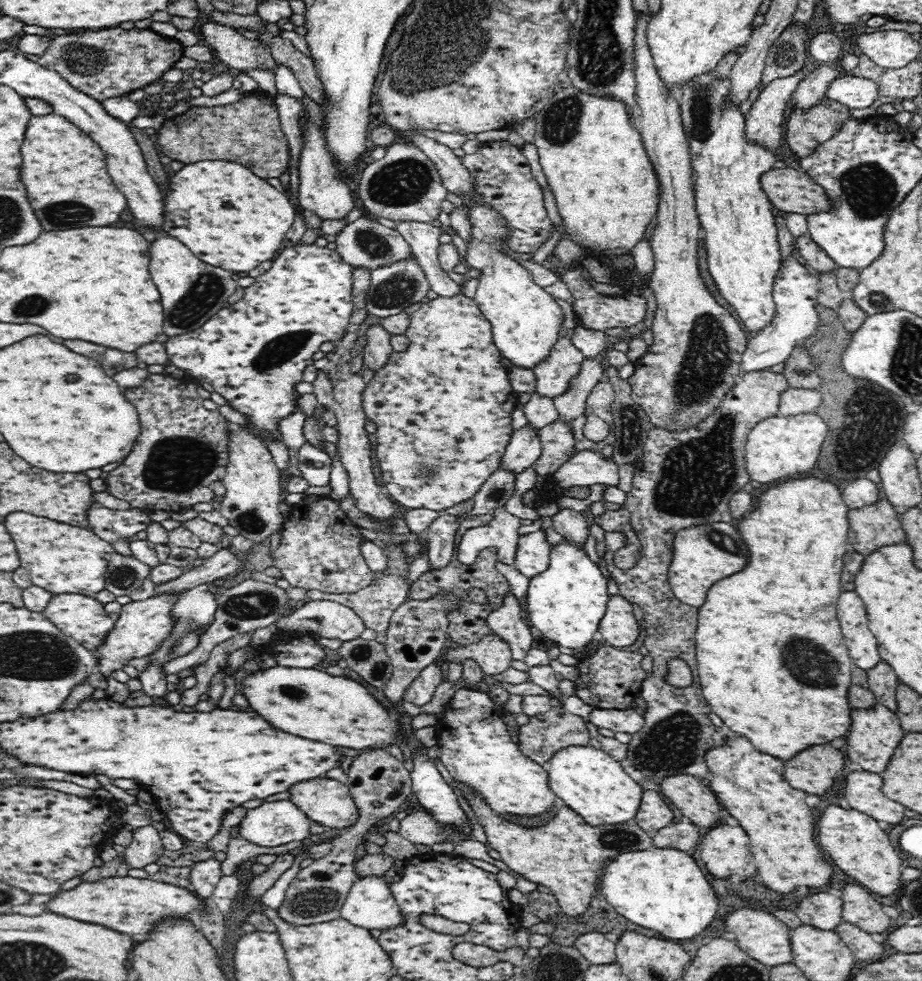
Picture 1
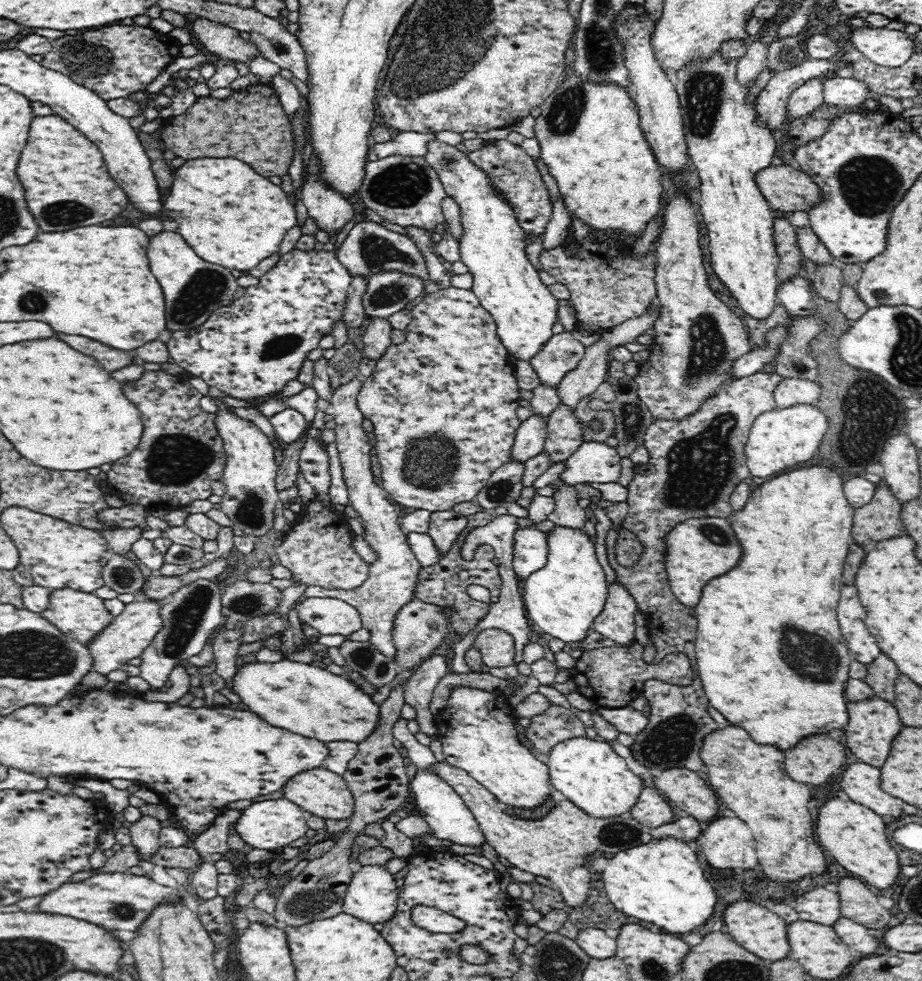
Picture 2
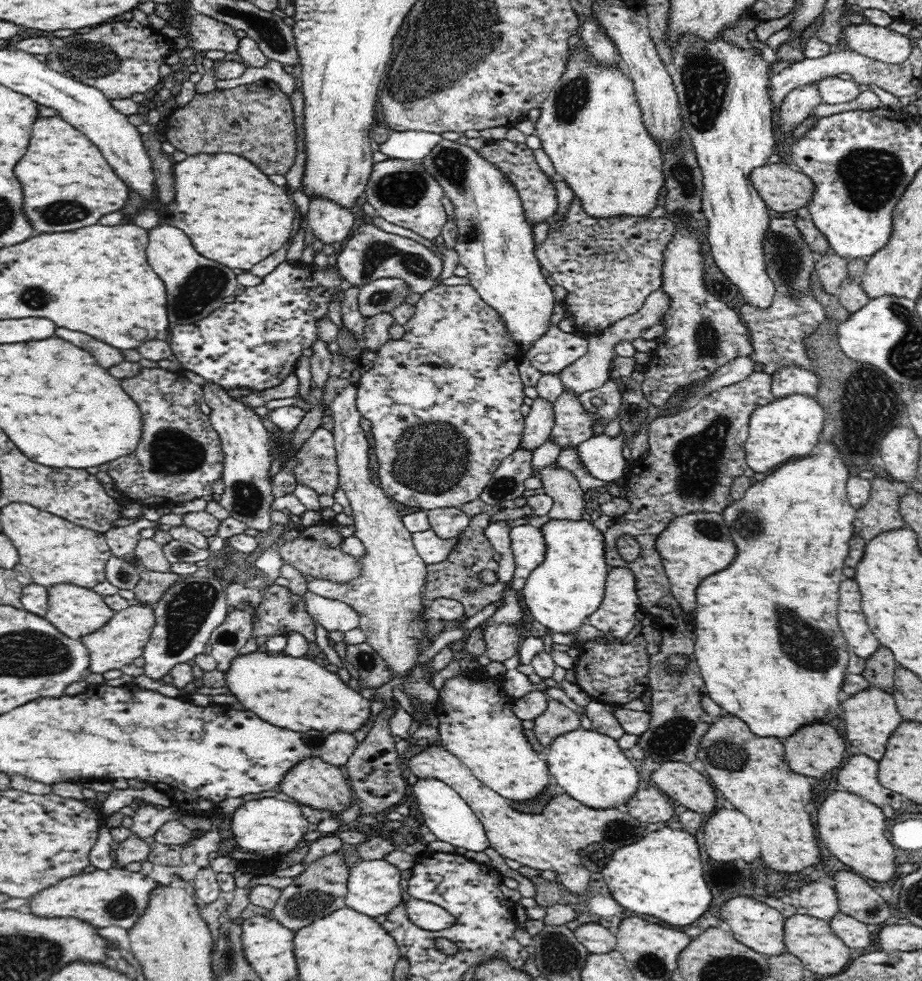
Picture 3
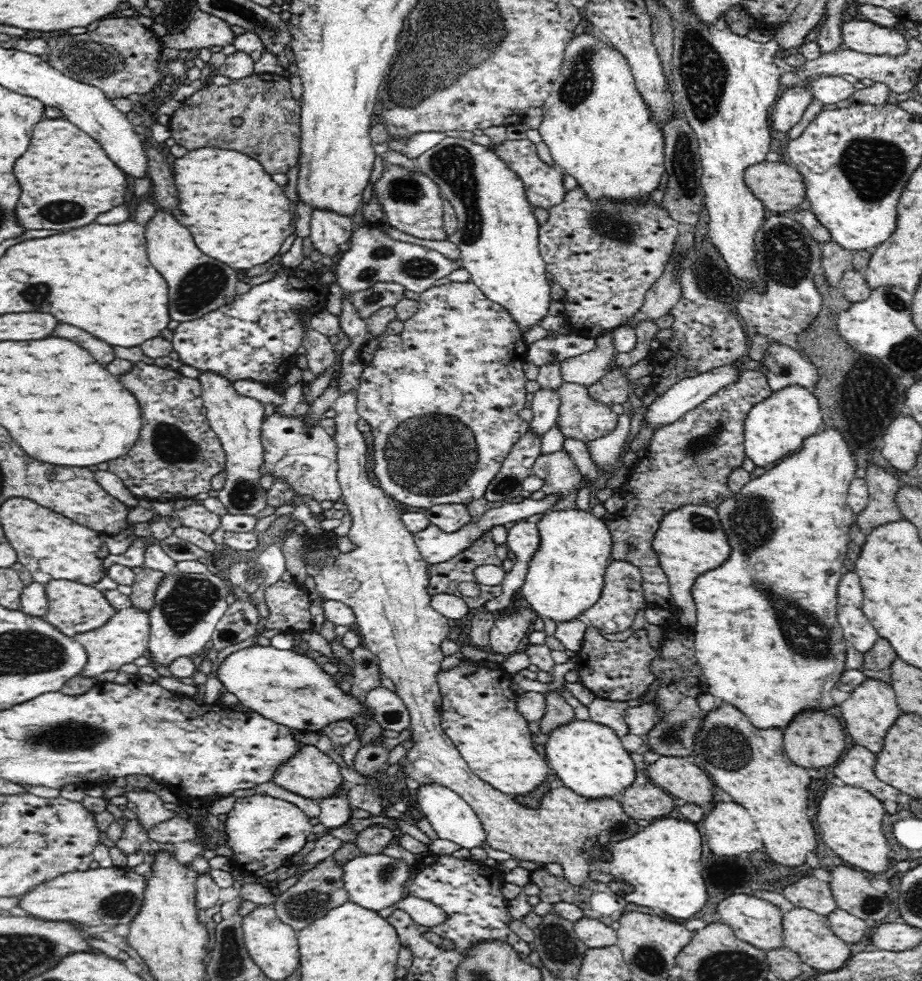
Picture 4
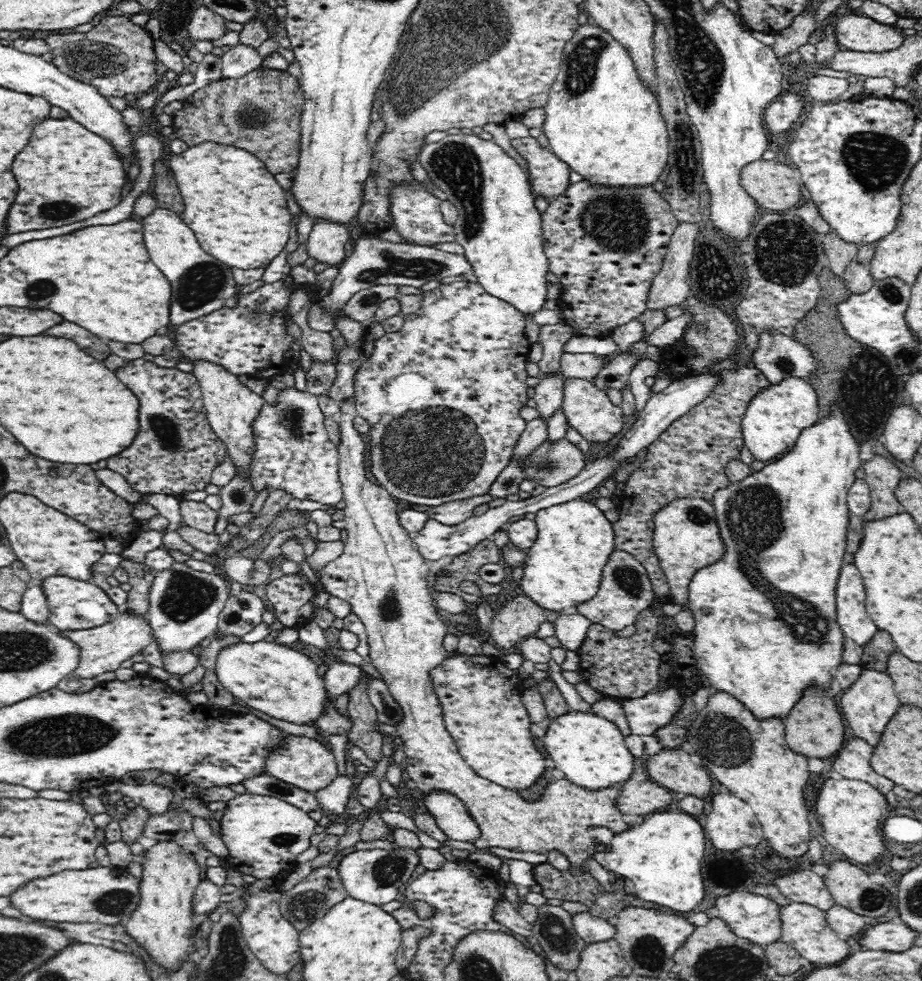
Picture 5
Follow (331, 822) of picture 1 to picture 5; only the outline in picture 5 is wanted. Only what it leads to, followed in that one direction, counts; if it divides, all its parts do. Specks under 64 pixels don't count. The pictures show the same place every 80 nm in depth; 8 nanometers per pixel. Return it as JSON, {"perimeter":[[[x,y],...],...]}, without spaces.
{"perimeter":[[[286,733],[284,736],[284,743],[280,747],[275,747],[275,750],[266,760],[264,770],[268,774],[275,776],[281,782],[287,782],[292,786],[297,786],[312,793],[326,788],[328,784],[334,782],[334,778],[338,778],[335,758],[332,752],[320,742],[312,740],[312,738],[305,738],[305,736],[295,736]]]}

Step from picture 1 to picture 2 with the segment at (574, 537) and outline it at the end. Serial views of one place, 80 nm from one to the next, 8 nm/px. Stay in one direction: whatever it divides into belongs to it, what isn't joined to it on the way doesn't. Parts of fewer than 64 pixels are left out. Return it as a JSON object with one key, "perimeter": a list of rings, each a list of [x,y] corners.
{"perimeter":[[[556,480],[550,484],[557,490],[553,494],[555,502],[554,512],[547,516],[555,526],[564,528],[583,528],[586,522],[585,509],[578,505],[578,500],[582,499],[578,495],[575,486],[564,484],[561,480]]]}

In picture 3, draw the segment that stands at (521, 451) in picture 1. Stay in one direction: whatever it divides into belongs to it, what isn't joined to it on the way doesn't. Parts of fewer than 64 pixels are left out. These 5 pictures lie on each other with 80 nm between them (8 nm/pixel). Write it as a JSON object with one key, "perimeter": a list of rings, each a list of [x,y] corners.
{"perimeter":[[[539,396],[534,399],[529,414],[525,416],[519,448],[536,450],[550,438],[555,423],[553,410],[554,403],[544,401]]]}

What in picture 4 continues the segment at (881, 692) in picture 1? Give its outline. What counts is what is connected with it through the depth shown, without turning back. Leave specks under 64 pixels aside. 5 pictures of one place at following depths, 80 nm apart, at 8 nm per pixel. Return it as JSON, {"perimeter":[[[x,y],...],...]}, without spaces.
{"perimeter":[[[880,637],[874,647],[864,652],[864,665],[861,672],[872,680],[892,683],[891,667],[897,658],[896,651],[888,640]]]}

